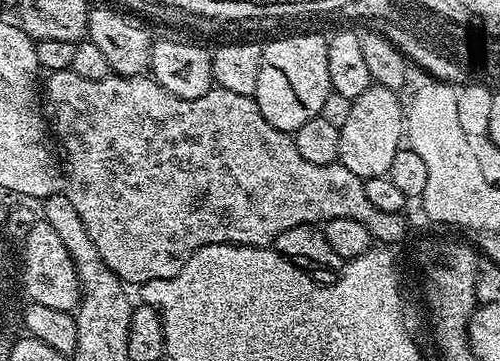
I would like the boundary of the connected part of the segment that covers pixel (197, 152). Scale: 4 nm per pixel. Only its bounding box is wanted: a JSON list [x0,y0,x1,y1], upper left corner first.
[42,68,407,287]

